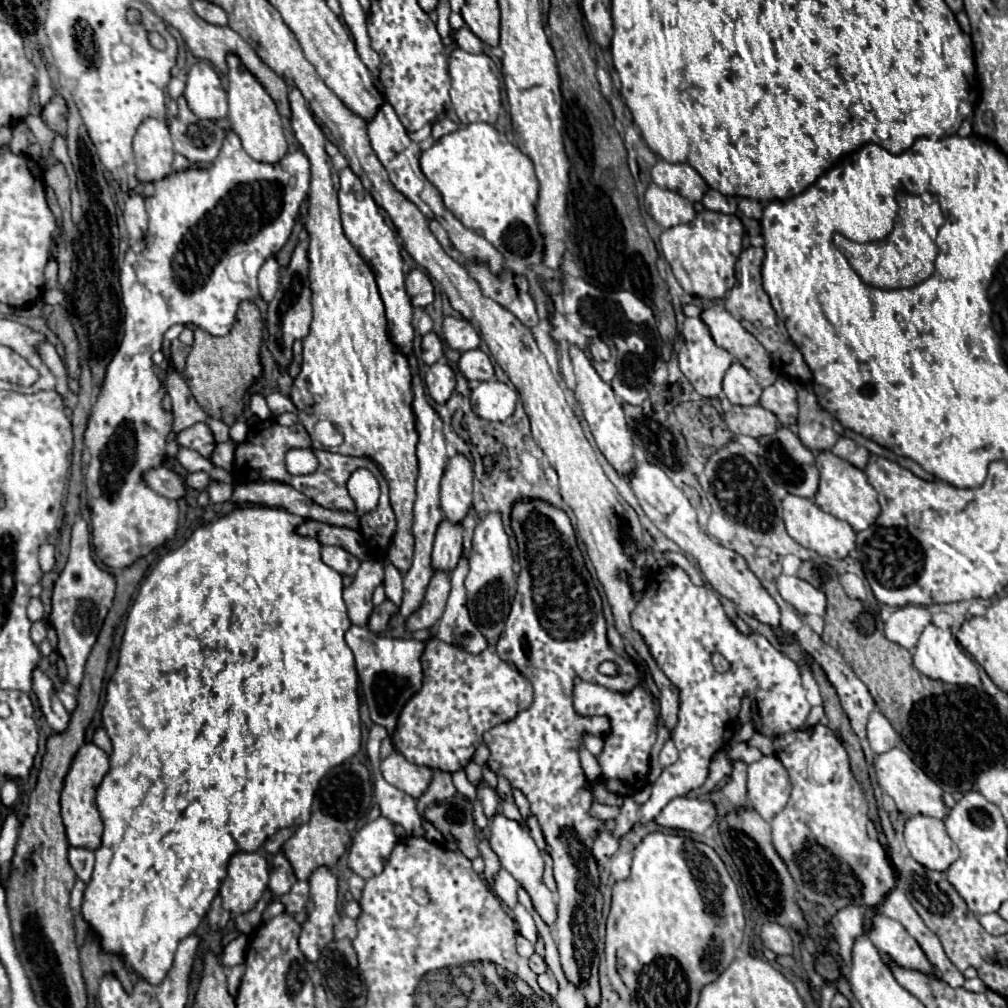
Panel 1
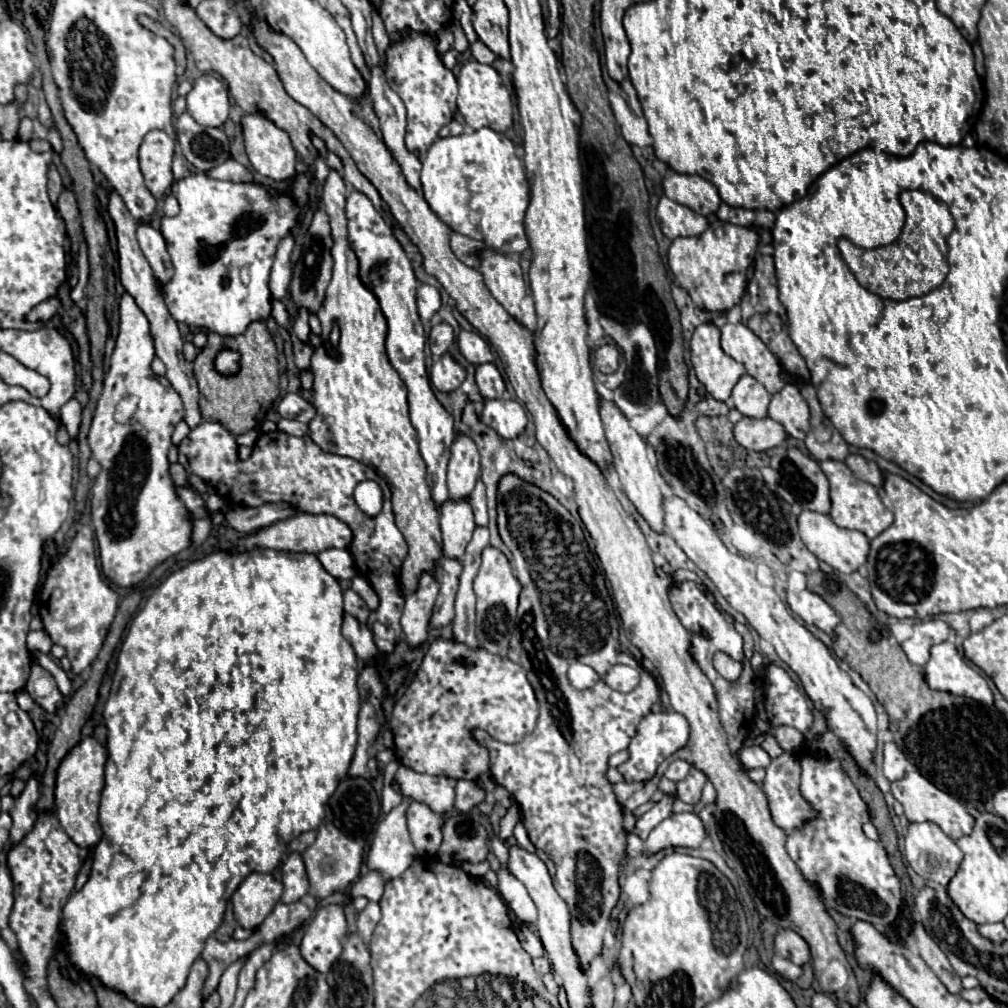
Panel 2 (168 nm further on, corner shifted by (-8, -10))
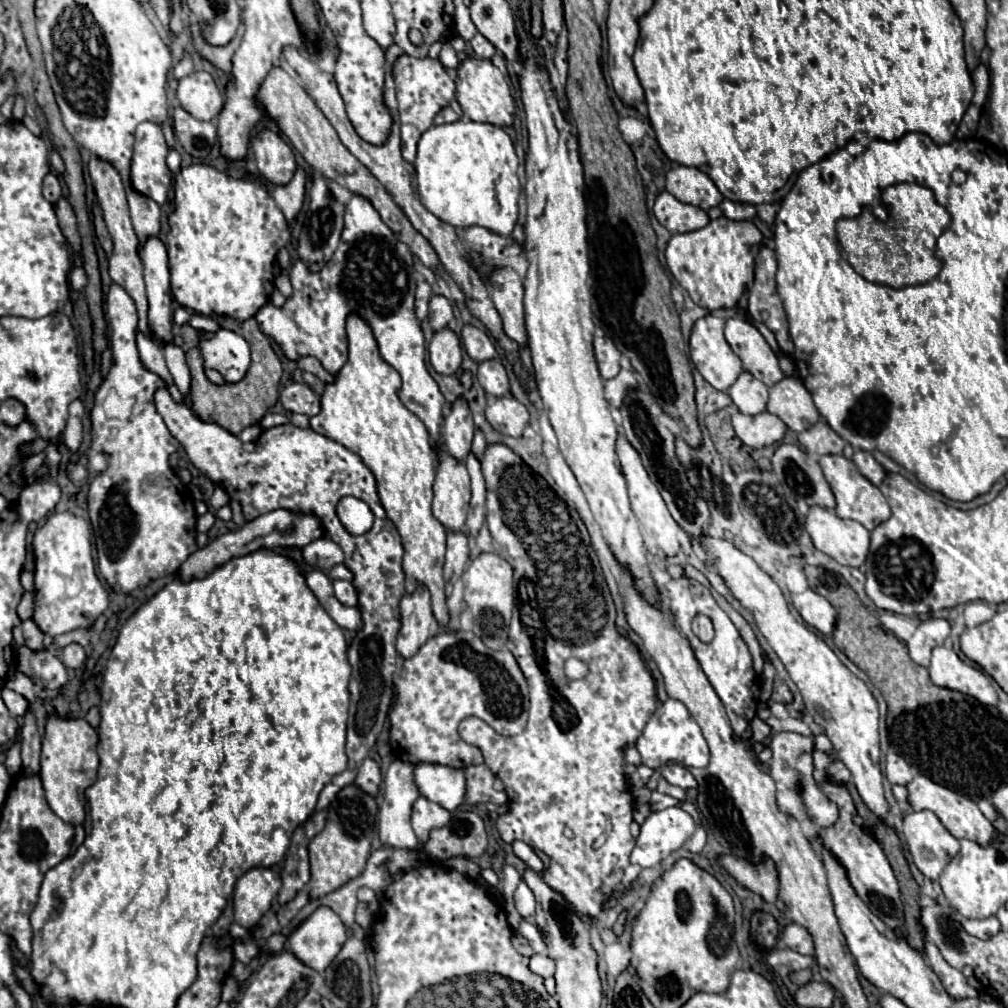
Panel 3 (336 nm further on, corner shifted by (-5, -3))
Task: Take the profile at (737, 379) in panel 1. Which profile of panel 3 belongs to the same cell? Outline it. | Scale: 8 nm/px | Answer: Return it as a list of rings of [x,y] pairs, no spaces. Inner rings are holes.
[[[745,371],[727,389],[727,393],[729,393],[729,397],[733,399],[733,403],[737,405],[737,409],[741,413],[757,415],[757,413],[763,413],[765,411],[769,387]]]

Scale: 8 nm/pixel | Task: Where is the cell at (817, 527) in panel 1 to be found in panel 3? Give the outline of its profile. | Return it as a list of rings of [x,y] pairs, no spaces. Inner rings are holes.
[[[811,507],[807,533],[813,545],[841,565],[861,567],[869,553],[869,531],[857,521],[839,519],[823,507]]]

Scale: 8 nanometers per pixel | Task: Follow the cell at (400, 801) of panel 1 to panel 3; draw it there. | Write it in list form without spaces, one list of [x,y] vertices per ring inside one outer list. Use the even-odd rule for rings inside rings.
[[[419,797],[413,805],[411,823],[413,823],[413,831],[421,843],[427,841],[431,829],[443,827],[445,823],[449,823],[449,819],[451,819],[451,813],[445,807],[441,807],[439,803],[433,803],[425,797]]]

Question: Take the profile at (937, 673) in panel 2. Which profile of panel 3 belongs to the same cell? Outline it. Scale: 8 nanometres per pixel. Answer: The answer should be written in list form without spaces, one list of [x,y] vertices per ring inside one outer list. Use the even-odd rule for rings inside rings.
[[[951,647],[933,649],[929,675],[935,685],[971,695],[983,705],[997,705],[999,701],[989,677],[981,669],[963,663]]]

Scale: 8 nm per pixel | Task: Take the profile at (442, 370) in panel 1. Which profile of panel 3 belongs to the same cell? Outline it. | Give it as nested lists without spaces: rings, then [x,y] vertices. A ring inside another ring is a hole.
[[[449,327],[433,333],[433,339],[429,343],[429,359],[437,373],[451,375],[459,369],[461,343],[459,343],[459,337]]]

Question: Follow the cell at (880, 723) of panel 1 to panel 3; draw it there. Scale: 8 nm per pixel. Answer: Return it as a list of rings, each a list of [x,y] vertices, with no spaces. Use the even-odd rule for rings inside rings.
[[[897,753],[887,755],[887,765],[885,765],[885,775],[891,783],[897,785],[907,785],[915,777],[915,769]]]

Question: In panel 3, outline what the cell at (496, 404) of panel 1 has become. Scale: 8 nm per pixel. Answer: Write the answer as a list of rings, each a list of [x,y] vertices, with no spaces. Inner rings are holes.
[[[511,395],[491,399],[487,403],[485,417],[493,427],[497,427],[497,431],[511,435],[511,437],[521,437],[523,429],[529,425],[527,407]]]

